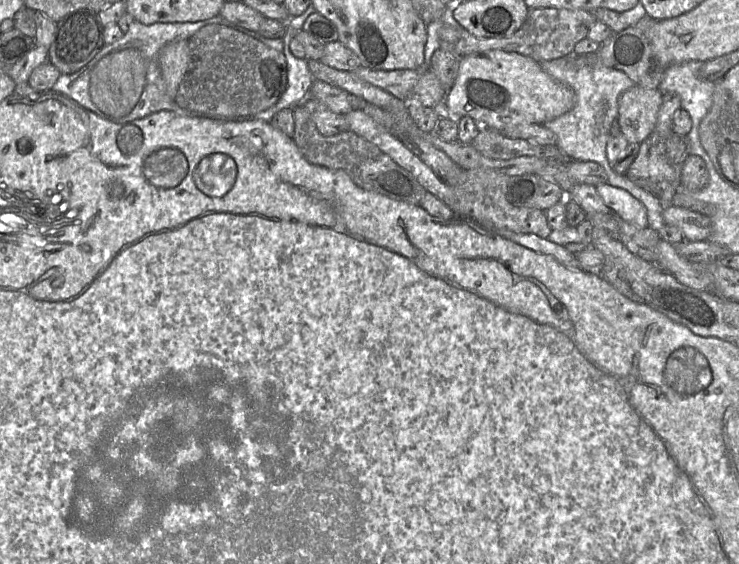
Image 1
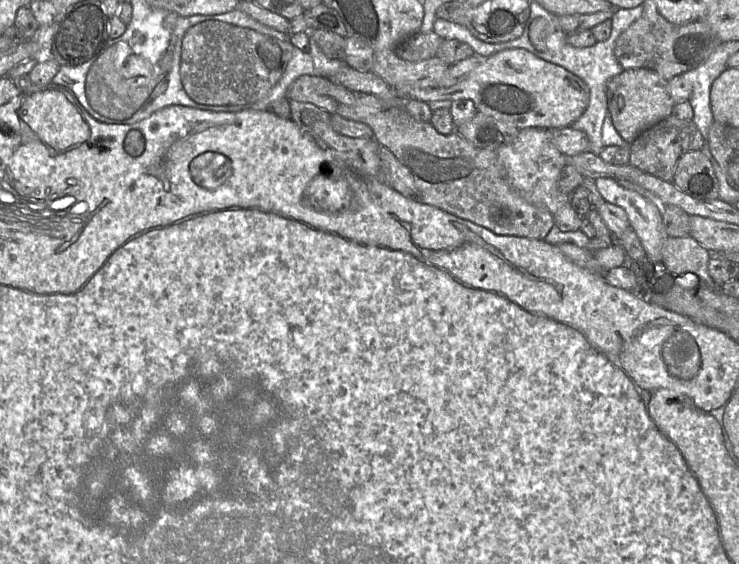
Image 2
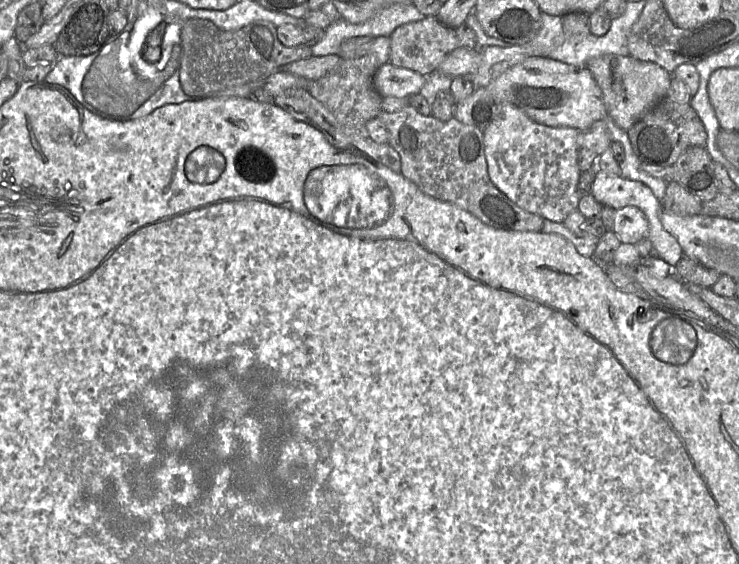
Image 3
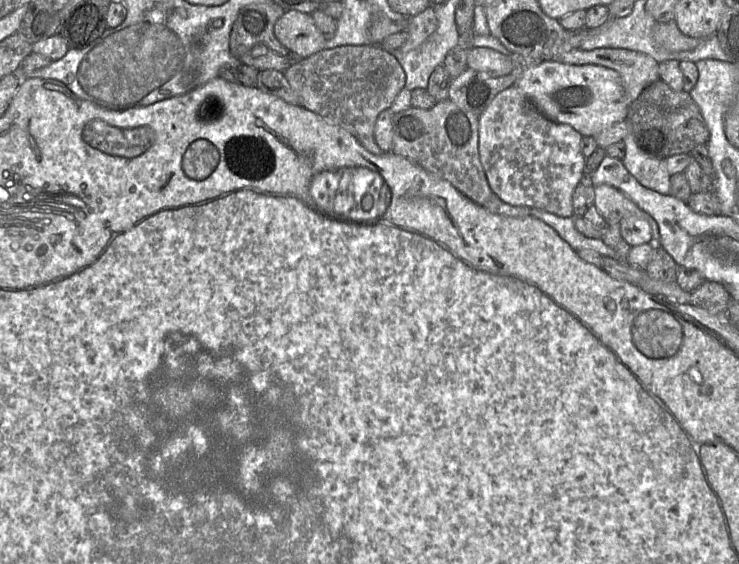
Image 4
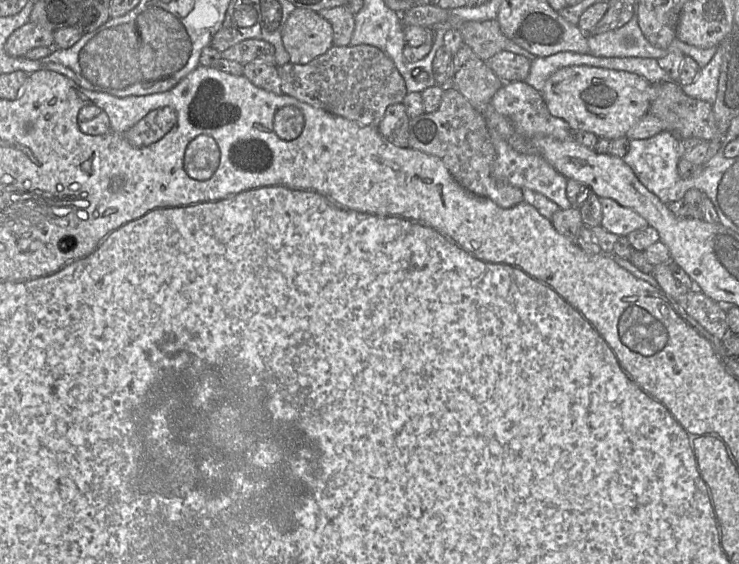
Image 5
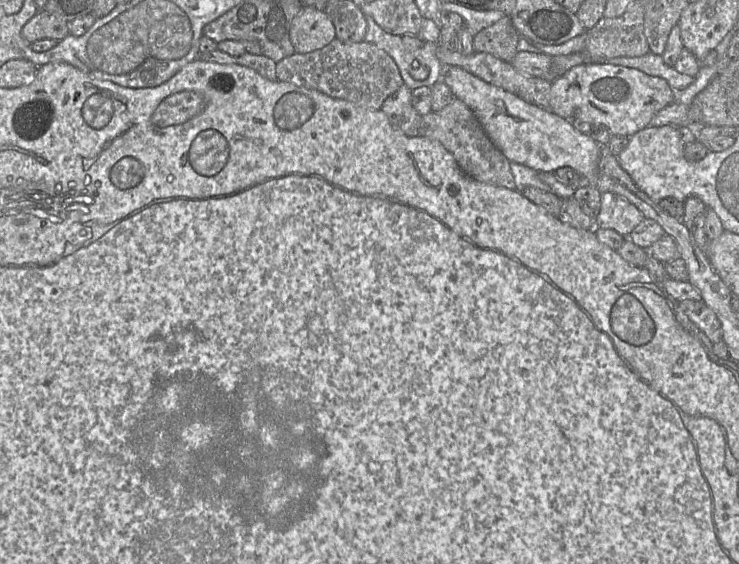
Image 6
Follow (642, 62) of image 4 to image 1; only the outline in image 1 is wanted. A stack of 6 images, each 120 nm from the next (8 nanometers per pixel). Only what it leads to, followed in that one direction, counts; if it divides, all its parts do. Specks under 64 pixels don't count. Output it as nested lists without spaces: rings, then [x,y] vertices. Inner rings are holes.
[[[635,84],[619,98],[618,123],[629,143],[641,143],[653,131],[663,94],[659,89],[650,89]]]

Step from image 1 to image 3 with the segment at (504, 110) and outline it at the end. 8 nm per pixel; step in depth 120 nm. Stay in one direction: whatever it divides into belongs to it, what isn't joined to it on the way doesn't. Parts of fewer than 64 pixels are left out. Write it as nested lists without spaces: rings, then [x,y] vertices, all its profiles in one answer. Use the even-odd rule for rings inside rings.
[[[528,57],[487,88],[497,101],[510,104],[531,120],[549,127],[570,127],[580,131],[608,116],[602,91],[591,71],[550,58]],[[388,62],[376,69],[372,77],[372,84],[382,97],[408,98],[421,91],[425,84],[425,77],[417,72],[396,67]]]

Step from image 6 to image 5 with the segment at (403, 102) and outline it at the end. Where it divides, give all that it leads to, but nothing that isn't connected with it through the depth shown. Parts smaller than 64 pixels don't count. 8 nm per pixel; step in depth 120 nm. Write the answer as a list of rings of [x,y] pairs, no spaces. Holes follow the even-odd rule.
[[[403,103],[390,105],[381,120],[378,131],[383,138],[399,148],[409,147],[409,122]]]

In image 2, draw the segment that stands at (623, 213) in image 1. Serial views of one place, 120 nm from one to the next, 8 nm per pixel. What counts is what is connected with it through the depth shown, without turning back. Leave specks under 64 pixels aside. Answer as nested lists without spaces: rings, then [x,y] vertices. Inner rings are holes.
[[[599,177],[595,179],[595,185],[605,201],[626,211],[630,227],[640,239],[648,261],[660,262],[662,246],[668,235],[658,207],[638,192],[621,186],[615,178]]]

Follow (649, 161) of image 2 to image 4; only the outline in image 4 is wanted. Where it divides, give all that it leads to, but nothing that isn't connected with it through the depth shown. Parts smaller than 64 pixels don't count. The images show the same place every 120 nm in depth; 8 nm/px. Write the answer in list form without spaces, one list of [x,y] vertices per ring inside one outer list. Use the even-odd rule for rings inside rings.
[[[661,79],[648,85],[631,103],[626,120],[637,146],[648,156],[666,159],[676,154],[690,153],[697,145],[708,143],[709,129],[691,95],[675,91]]]

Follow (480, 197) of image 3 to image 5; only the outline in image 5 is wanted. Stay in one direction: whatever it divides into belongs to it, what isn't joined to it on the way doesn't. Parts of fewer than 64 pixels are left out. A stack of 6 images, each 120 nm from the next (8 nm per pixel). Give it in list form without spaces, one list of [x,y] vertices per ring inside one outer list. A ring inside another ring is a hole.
[[[454,87],[444,88],[441,104],[436,111],[410,118],[408,148],[439,158],[463,188],[491,200],[501,208],[512,208],[524,202],[520,188],[493,176],[496,148],[485,116]]]

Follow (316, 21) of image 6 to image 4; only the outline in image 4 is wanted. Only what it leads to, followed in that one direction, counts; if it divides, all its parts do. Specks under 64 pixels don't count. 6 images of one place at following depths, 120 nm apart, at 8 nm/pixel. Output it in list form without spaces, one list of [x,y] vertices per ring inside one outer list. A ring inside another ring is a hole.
[[[286,11],[276,21],[274,34],[295,59],[305,59],[325,49],[326,38],[308,13]]]

